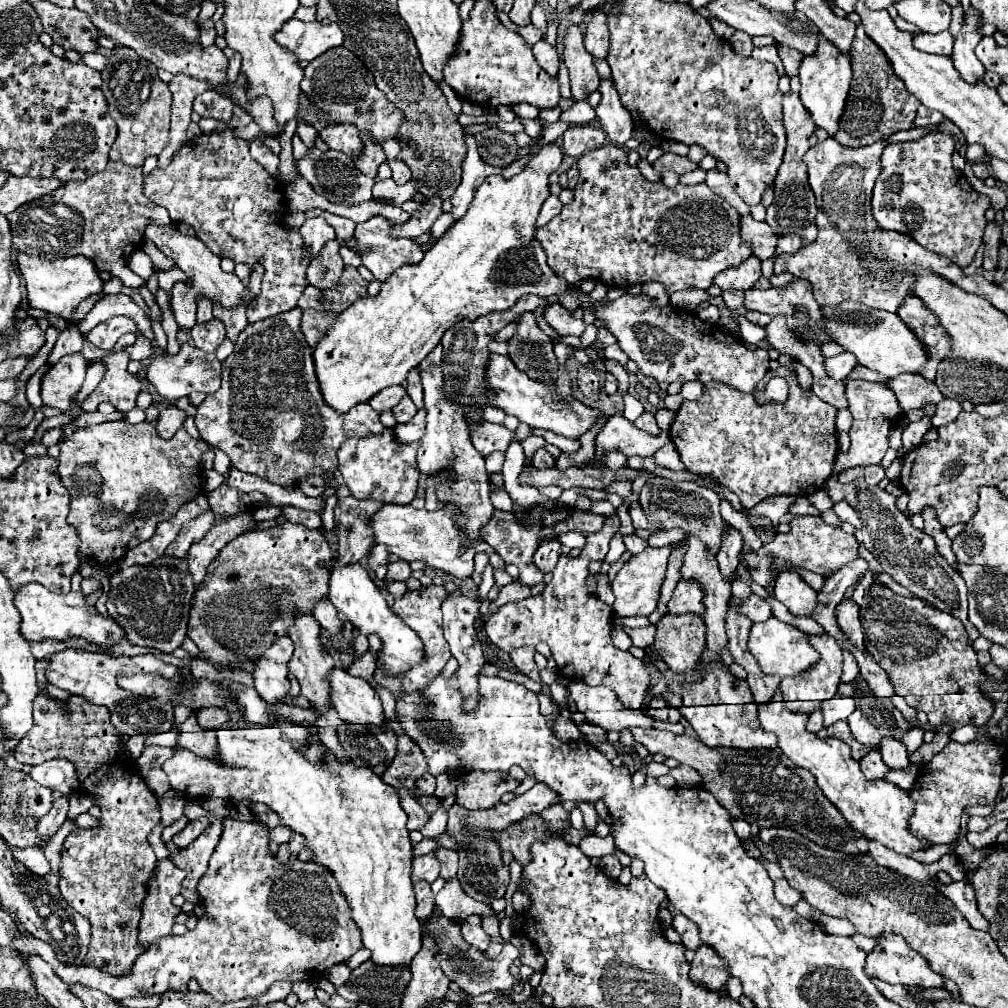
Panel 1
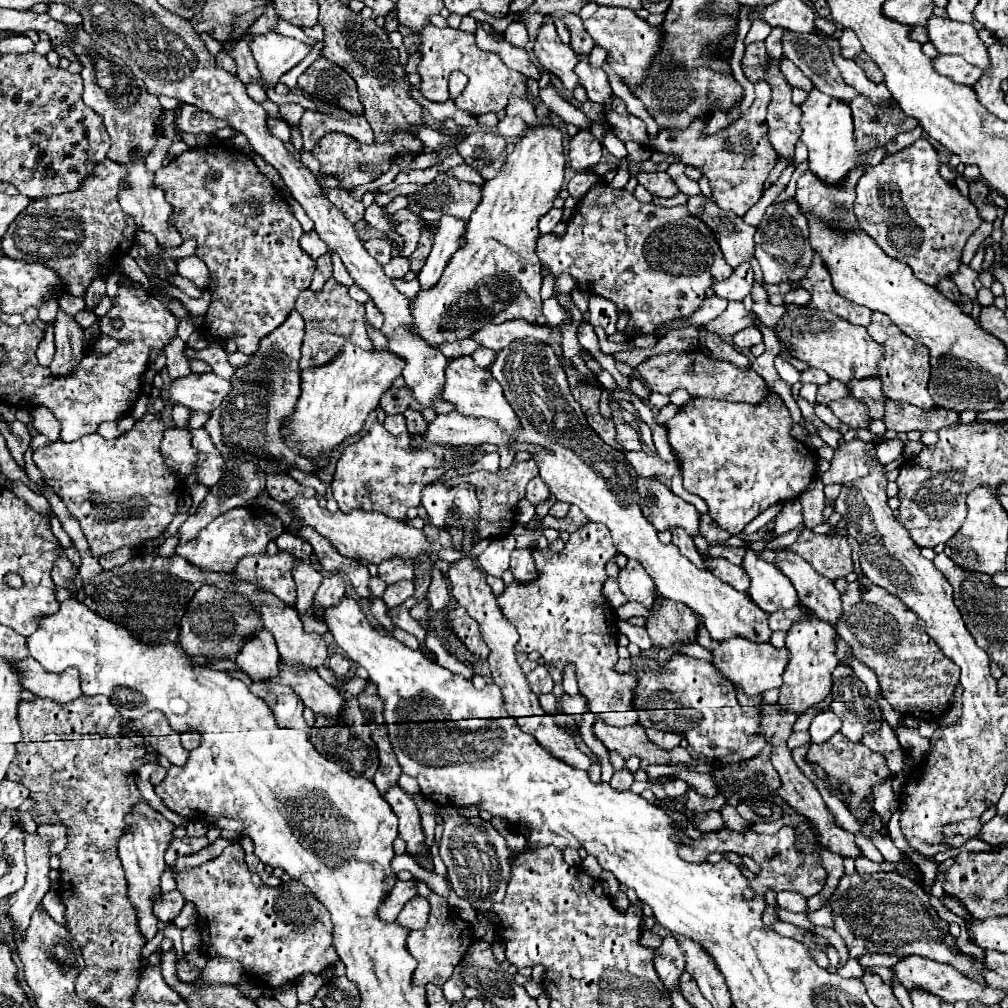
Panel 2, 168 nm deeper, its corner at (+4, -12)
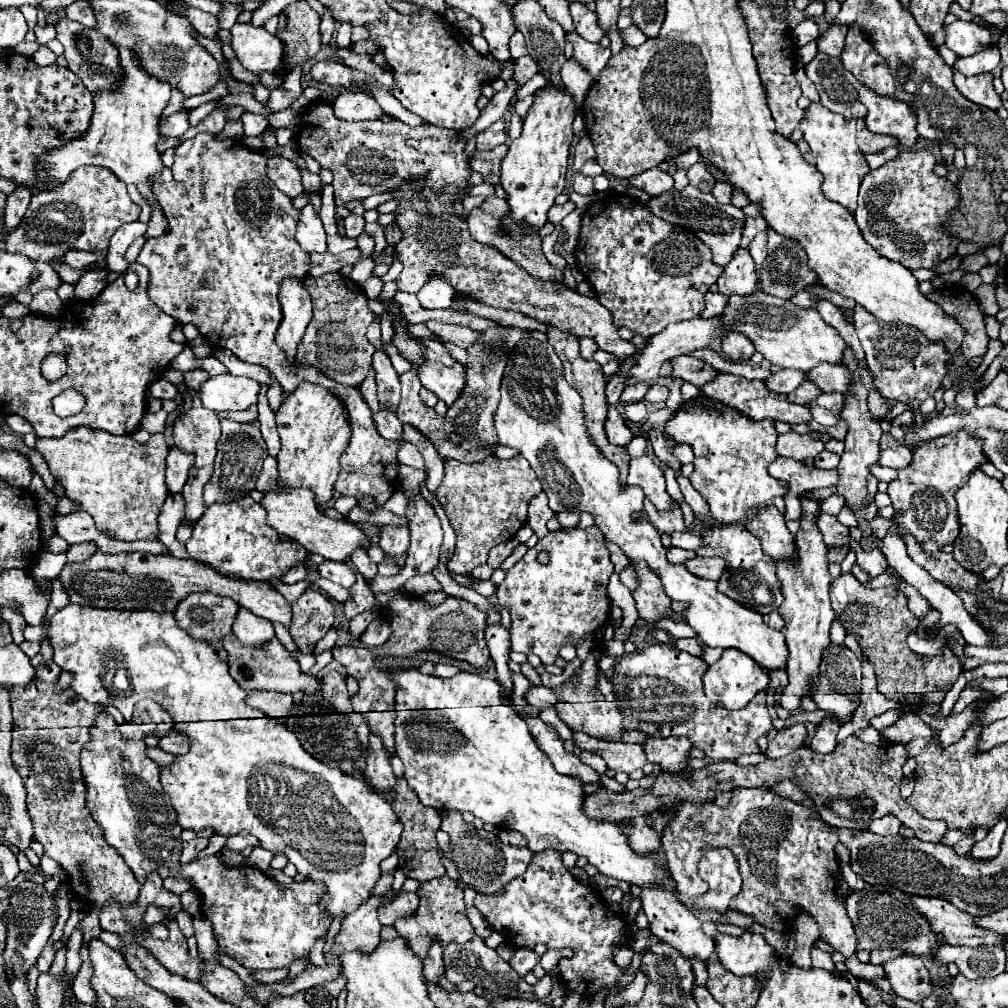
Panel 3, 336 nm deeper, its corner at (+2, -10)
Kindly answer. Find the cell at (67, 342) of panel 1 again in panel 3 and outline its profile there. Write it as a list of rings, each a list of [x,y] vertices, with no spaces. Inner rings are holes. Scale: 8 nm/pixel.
[[[61,264],[61,266],[55,266],[55,270],[59,272],[59,276],[67,282],[67,284],[77,284],[77,280],[81,278],[81,276],[85,276],[85,272],[87,270],[95,270],[97,266],[91,266],[91,268],[81,268],[81,270],[73,270],[71,266],[67,266],[67,264]]]

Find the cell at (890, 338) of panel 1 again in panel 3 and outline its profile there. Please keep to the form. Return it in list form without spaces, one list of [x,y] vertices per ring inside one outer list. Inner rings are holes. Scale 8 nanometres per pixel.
[[[765,292],[731,296],[729,306],[723,312],[723,320],[731,330],[749,336],[755,344],[755,350],[761,352],[765,360],[781,368],[797,368],[809,372],[823,362],[841,364],[841,356],[847,348],[847,342],[841,338],[841,334],[829,326],[815,308],[799,308],[789,300],[781,300]]]

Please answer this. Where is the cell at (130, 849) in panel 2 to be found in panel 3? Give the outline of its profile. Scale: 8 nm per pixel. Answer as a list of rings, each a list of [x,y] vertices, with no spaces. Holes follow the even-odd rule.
[[[95,726],[91,728],[91,742],[81,752],[81,768],[89,792],[87,806],[101,824],[105,840],[121,854],[139,884],[145,884],[145,878],[159,866],[149,856],[163,856],[161,850],[177,850],[181,854],[181,826],[175,822],[169,796],[159,784],[159,766],[145,750],[147,744],[143,740],[125,742],[119,732],[107,734]],[[121,756],[127,760],[121,760]]]

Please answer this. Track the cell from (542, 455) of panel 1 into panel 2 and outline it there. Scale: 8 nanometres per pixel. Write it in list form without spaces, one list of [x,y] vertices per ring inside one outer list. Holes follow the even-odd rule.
[[[535,478],[527,484],[527,496],[525,496],[533,506],[545,502],[551,498],[551,494],[547,494],[547,486],[543,486],[543,480],[541,478]]]

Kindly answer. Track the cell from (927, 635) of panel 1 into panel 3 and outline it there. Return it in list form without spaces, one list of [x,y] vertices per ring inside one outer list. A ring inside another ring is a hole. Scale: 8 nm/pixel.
[[[841,574],[831,582],[831,602],[837,620],[857,638],[865,656],[869,656],[869,664],[873,664],[877,676],[877,688],[885,698],[907,706],[943,702],[961,674],[961,662],[949,648],[943,648],[939,656],[923,656],[909,650],[905,638],[917,630],[919,620],[909,612],[901,592],[895,588],[875,590],[861,584],[853,574]]]

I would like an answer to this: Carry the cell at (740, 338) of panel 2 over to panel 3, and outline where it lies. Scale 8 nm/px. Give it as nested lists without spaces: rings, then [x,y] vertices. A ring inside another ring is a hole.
[[[731,332],[723,338],[723,352],[727,358],[731,360],[739,360],[739,362],[747,362],[753,356],[753,344],[749,344],[749,340],[745,340],[745,336],[741,336],[741,332]]]

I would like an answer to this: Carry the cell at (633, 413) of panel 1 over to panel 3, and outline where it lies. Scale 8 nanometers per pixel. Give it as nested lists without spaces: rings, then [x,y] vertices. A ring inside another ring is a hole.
[[[581,337],[579,344],[581,356],[587,360],[593,359],[594,353],[598,350],[597,343],[589,337]]]

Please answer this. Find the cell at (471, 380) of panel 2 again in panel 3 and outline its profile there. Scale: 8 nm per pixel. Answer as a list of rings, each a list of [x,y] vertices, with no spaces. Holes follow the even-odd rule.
[[[421,338],[421,342],[427,346],[425,366],[419,370],[421,384],[449,406],[457,400],[457,396],[461,396],[461,390],[467,384],[465,366],[453,360],[441,342],[427,338]]]

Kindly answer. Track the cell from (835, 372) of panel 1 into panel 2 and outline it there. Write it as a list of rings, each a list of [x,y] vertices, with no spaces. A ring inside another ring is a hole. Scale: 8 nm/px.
[[[807,368],[801,372],[801,384],[827,384],[831,378],[827,378],[827,374],[823,374],[823,370],[815,370],[815,368]]]

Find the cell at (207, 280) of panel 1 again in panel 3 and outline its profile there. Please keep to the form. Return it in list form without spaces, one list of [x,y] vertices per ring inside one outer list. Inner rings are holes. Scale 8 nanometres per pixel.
[[[119,48],[119,56],[125,76],[115,90],[101,90],[95,96],[95,112],[87,134],[65,144],[65,148],[43,154],[39,158],[37,178],[43,178],[47,184],[53,180],[65,182],[75,168],[83,164],[95,164],[109,168],[125,184],[153,184],[151,176],[163,170],[161,154],[157,152],[157,124],[163,108],[171,98],[171,86],[143,72],[137,66],[131,50]]]

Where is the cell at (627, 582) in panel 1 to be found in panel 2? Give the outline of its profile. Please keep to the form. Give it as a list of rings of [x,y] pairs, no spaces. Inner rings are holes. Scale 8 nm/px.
[[[627,562],[627,566],[619,574],[619,588],[629,602],[641,602],[645,608],[653,604],[655,586],[651,578],[647,578],[647,572],[639,566],[639,562]]]

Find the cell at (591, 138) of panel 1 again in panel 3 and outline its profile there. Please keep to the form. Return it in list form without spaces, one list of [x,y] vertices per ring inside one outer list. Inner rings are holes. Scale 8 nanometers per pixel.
[[[583,136],[577,146],[575,146],[575,156],[573,156],[573,168],[579,170],[587,160],[593,160],[595,158],[595,146],[593,142],[589,140],[589,136]]]

